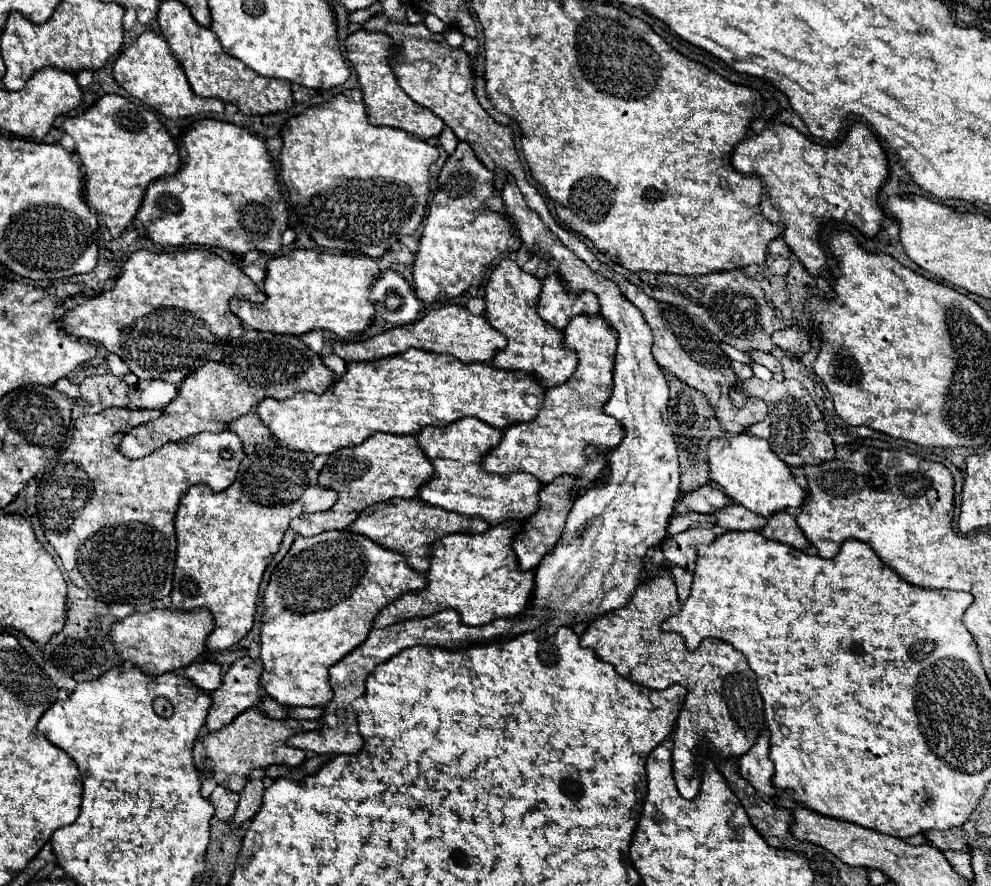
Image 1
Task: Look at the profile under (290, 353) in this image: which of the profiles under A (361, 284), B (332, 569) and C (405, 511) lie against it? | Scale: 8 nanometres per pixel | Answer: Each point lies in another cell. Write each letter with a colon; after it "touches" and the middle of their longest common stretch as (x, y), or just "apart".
A: touches (275, 333)
B: apart
C: apart

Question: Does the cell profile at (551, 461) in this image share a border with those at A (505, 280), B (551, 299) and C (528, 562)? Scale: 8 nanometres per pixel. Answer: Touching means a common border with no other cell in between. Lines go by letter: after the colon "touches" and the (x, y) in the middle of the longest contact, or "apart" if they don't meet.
A: touches (575, 367)
B: touches (579, 314)
C: touches (557, 477)

